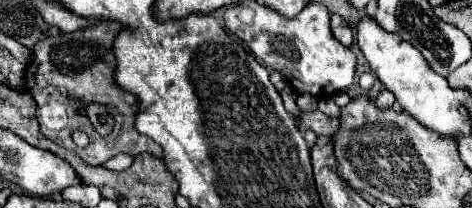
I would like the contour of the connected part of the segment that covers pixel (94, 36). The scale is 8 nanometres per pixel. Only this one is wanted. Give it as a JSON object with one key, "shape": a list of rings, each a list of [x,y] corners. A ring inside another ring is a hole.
{"shape":[[[102,21],[82,31],[60,33],[58,37],[48,37],[34,47],[32,63],[26,69],[26,89],[30,95],[32,95],[32,89],[36,91],[36,97],[34,97],[38,105],[36,117],[40,121],[42,133],[50,137],[50,141],[76,151],[90,165],[104,165],[110,157],[118,153],[128,153],[132,157],[136,157],[138,153],[150,153],[162,159],[162,147],[154,143],[150,137],[140,135],[134,129],[134,119],[136,119],[136,111],[140,105],[138,97],[130,95],[120,85],[114,85],[116,83],[114,81],[116,57],[114,57],[112,47],[114,47],[114,39],[118,37],[120,29],[124,29],[124,25],[116,21]],[[52,89],[64,95],[66,101],[54,101]],[[92,101],[104,103],[108,107],[108,113],[114,117],[114,131],[106,137],[100,137],[90,125],[90,121],[84,117],[84,113],[80,113],[82,105],[92,103]],[[76,129],[88,133],[90,143],[84,149],[76,149],[76,145],[72,143],[72,131]]]}

